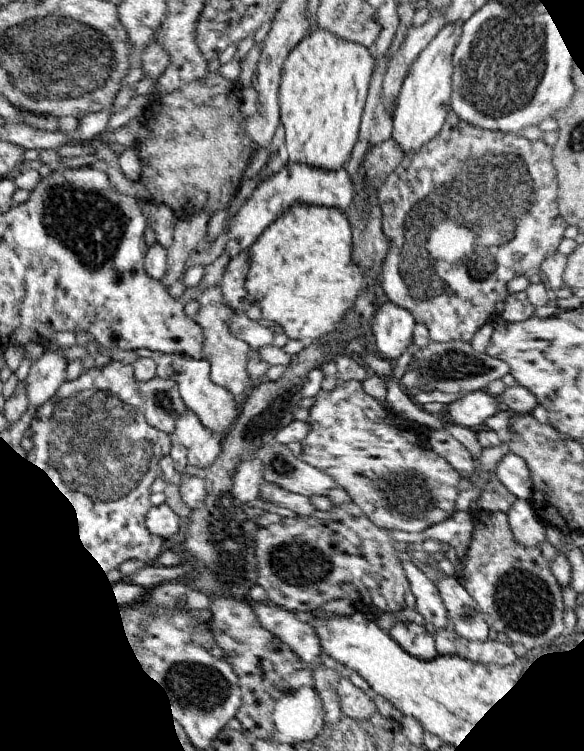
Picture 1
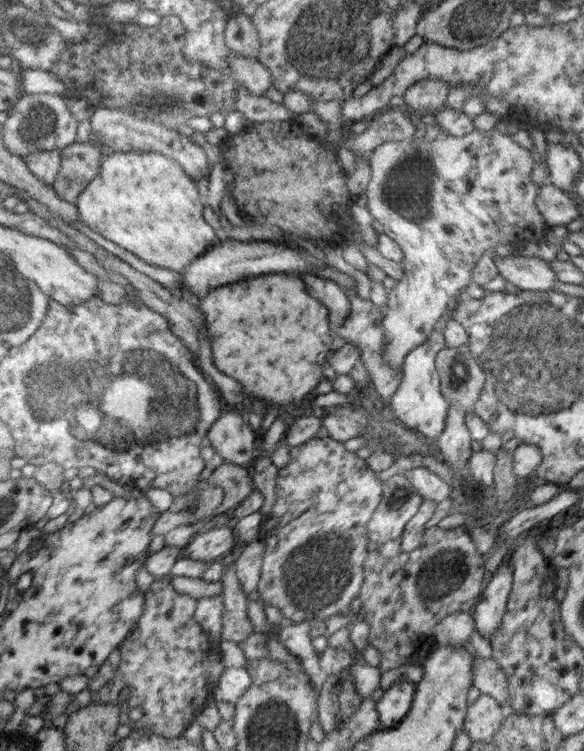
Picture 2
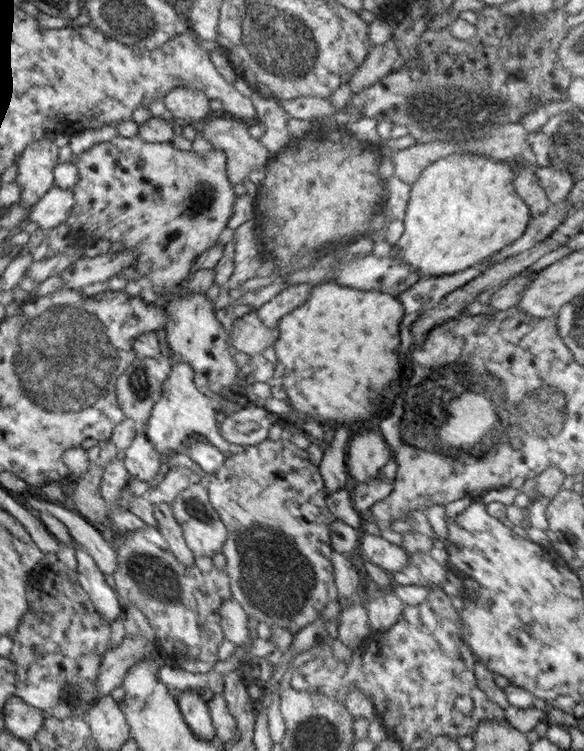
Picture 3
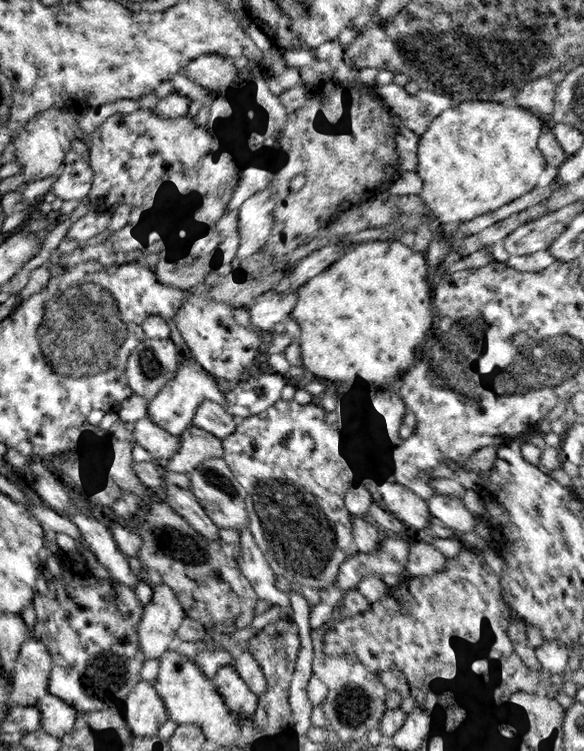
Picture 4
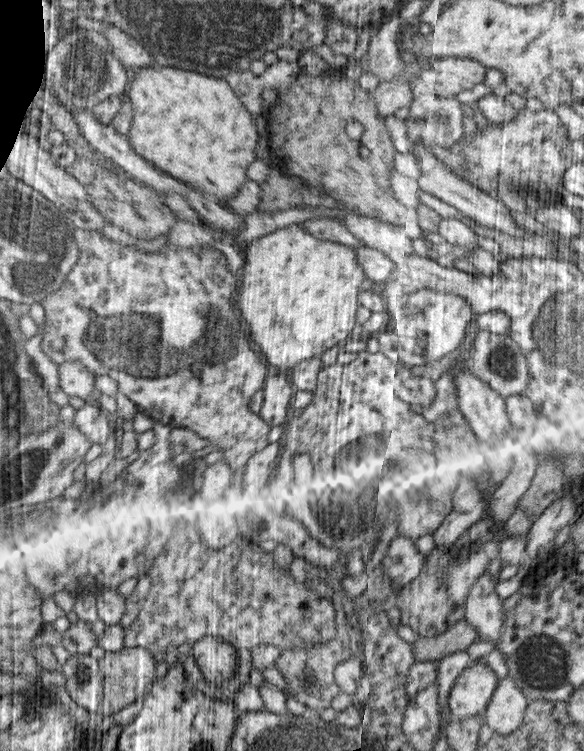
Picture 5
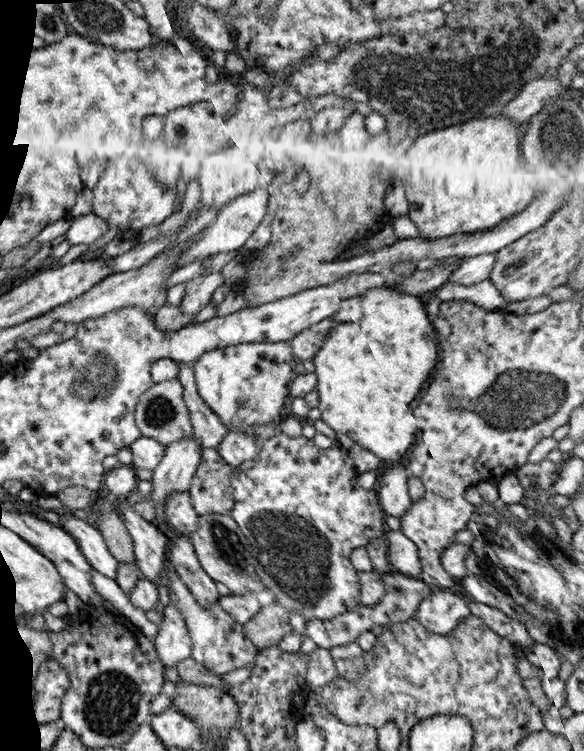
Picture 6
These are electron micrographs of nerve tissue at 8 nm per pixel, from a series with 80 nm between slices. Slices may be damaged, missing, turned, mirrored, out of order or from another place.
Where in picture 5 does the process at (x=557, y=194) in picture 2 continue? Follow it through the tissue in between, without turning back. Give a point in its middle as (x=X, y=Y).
(x=581, y=180)

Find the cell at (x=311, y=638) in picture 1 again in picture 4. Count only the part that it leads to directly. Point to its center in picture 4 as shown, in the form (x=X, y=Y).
(x=96, y=534)

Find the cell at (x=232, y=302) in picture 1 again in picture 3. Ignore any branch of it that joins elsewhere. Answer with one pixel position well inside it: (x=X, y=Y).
(x=293, y=296)

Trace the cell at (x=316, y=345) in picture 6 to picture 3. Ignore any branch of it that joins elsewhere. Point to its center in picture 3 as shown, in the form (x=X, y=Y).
(x=248, y=335)

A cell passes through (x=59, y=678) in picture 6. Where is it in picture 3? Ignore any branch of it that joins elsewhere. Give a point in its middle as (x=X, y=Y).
(x=0, y=673)

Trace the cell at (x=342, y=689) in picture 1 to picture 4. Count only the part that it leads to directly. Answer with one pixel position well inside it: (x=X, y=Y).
(x=142, y=710)

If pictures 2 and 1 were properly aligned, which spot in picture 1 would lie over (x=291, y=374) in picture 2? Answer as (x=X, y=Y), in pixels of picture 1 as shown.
(x=318, y=317)

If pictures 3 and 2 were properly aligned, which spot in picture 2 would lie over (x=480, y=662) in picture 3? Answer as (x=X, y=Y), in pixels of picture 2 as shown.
(x=112, y=650)

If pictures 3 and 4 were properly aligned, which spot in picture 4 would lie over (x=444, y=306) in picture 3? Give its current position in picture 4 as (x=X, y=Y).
(x=462, y=254)

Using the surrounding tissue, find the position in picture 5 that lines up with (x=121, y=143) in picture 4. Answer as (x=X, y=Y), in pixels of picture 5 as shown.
(x=542, y=138)

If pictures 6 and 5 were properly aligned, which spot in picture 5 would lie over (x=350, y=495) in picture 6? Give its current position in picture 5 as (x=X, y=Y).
(x=316, y=407)

